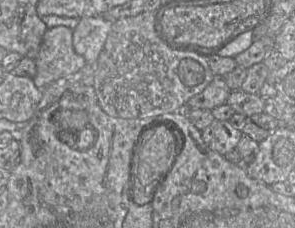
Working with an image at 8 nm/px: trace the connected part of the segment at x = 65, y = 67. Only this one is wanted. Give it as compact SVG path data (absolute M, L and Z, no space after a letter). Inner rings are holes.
M66 26L48 28L35 59L37 74L33 81L43 90L48 85L81 70L86 59L73 47L73 30Z

